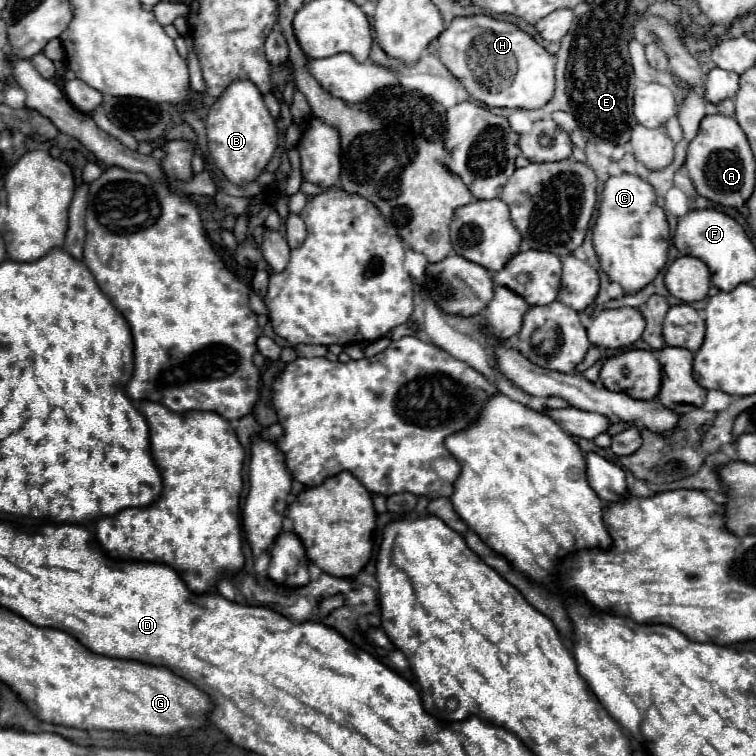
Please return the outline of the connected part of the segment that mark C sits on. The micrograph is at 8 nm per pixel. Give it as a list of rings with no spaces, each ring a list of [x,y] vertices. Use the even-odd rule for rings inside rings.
[[[626,172],[604,182],[598,220],[592,230],[592,242],[600,266],[610,280],[618,282],[628,294],[648,286],[668,260],[668,238],[670,232],[666,214],[656,202],[652,184],[636,174]]]

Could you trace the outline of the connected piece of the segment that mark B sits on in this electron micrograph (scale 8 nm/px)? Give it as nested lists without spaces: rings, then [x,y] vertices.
[[[234,80],[210,106],[206,118],[206,134],[214,164],[234,184],[252,182],[270,162],[278,140],[274,118],[270,116],[260,90],[250,80]]]

